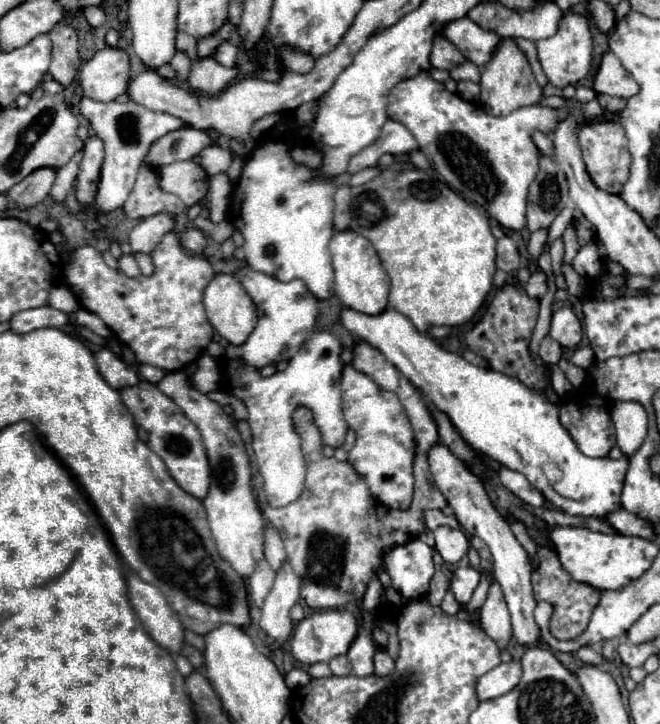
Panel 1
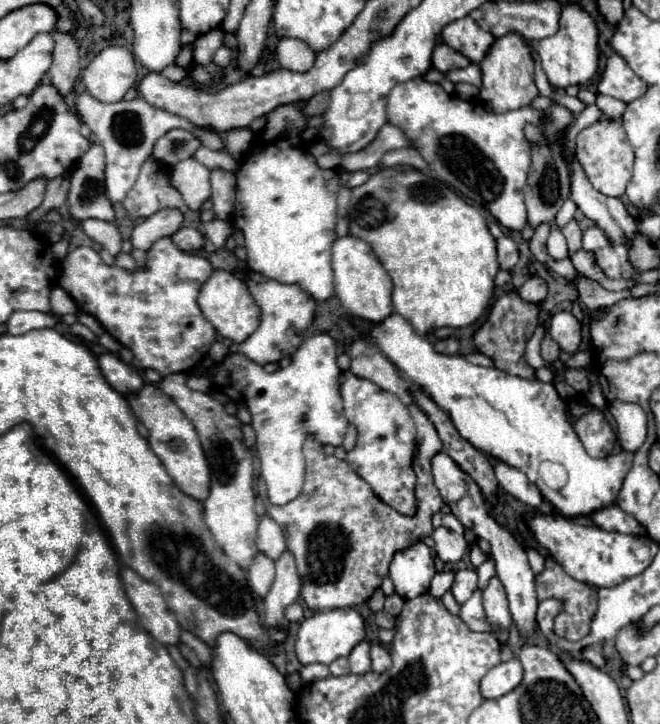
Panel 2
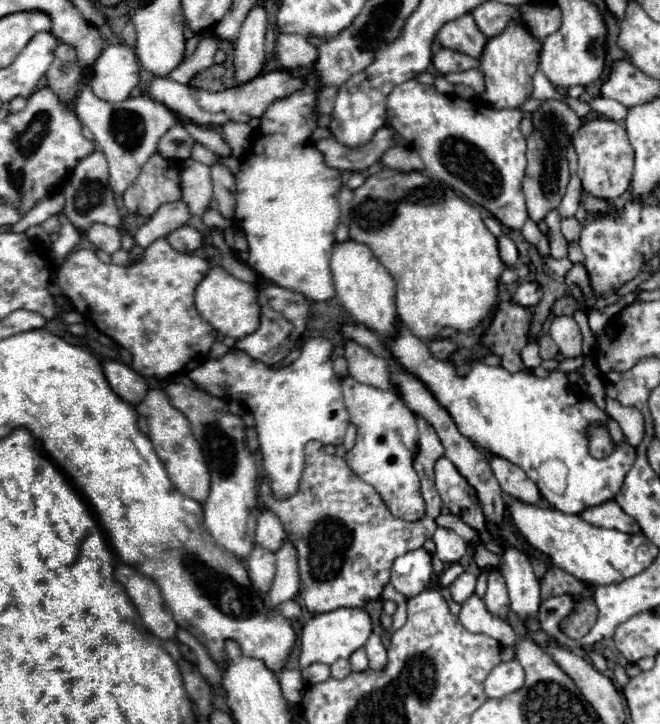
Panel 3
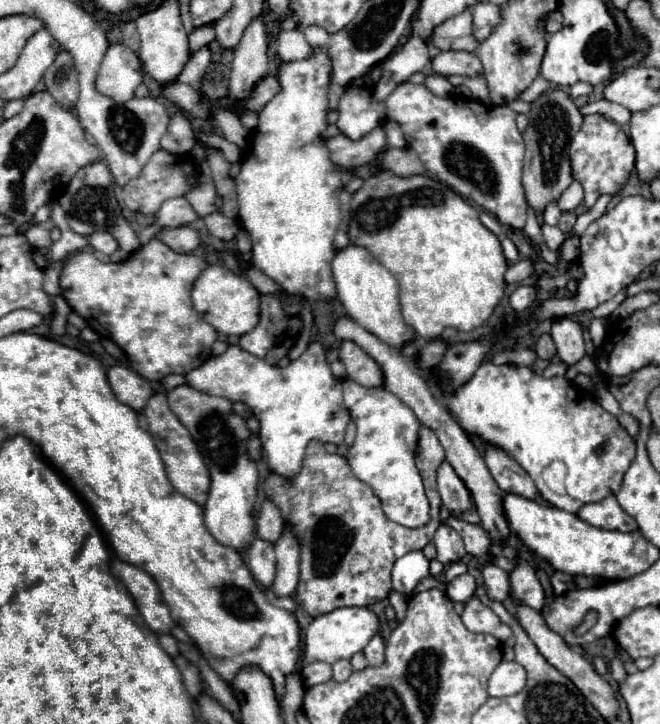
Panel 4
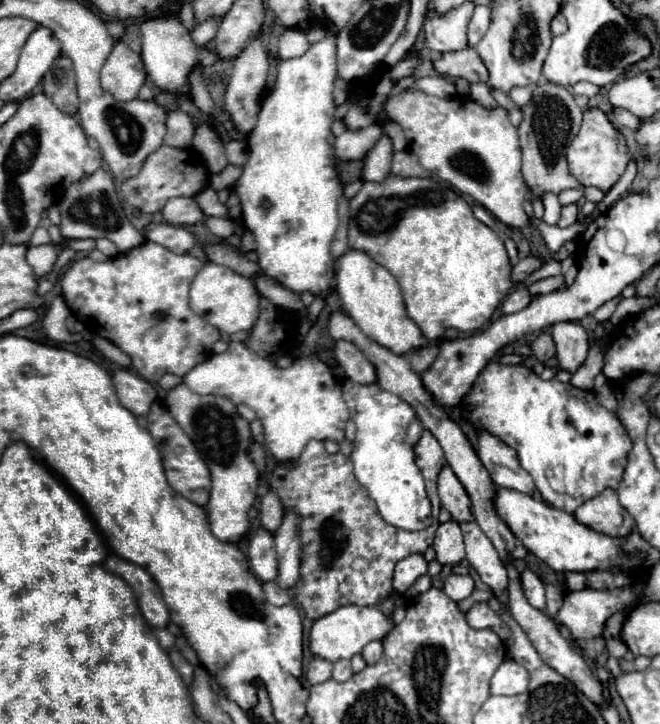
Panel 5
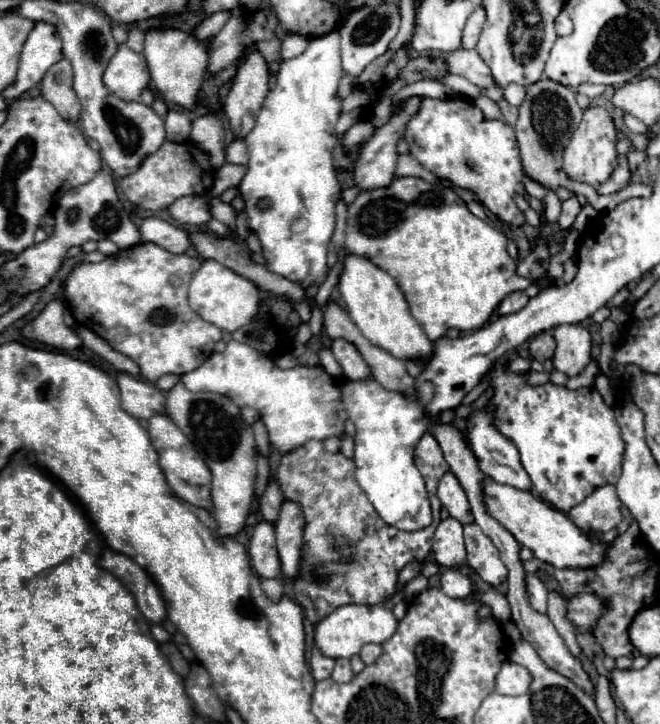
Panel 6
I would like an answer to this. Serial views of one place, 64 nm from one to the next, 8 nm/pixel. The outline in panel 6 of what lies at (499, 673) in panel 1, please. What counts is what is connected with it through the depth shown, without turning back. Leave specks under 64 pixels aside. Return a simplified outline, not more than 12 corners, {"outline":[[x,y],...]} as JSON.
{"outline":[[504,662],[496,692],[528,692],[532,674],[516,662]]}

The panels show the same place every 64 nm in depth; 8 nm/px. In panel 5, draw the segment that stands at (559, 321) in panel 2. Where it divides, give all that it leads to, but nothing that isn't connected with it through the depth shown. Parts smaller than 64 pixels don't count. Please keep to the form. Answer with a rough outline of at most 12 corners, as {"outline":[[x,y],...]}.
{"outline":[[578,322],[550,330],[560,370],[574,374],[588,356],[588,334]]}

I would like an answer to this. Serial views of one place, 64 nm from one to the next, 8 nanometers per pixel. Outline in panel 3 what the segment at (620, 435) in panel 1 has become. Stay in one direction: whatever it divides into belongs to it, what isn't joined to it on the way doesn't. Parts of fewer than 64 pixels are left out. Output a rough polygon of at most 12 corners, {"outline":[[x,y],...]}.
{"outline":[[606,398],[606,412],[620,424],[628,444],[638,446],[644,418]]}

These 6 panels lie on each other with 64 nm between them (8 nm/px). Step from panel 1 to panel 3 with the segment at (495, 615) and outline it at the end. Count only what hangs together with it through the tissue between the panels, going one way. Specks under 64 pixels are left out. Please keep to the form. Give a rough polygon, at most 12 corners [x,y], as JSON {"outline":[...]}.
{"outline":[[496,568],[488,574],[484,602],[492,614],[506,618],[508,590]]}

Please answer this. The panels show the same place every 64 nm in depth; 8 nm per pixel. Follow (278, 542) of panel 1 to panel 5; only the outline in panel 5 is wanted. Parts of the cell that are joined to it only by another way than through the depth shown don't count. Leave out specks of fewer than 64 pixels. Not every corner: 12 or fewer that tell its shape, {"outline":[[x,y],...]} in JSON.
{"outline":[[274,492],[260,500],[260,524],[276,532],[284,506]]}

